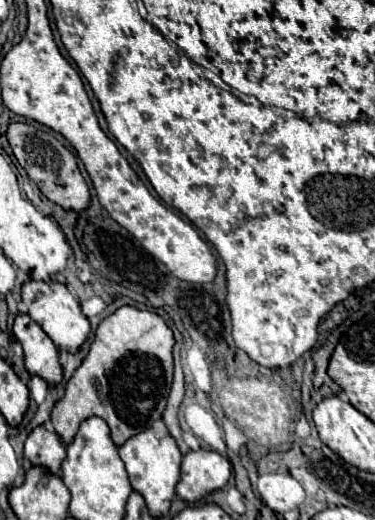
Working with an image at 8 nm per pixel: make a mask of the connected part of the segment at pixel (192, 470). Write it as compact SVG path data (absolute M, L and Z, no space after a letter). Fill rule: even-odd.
M190 451L182 459L182 479L176 495L186 503L196 503L202 497L220 491L230 479L230 463L216 451Z

